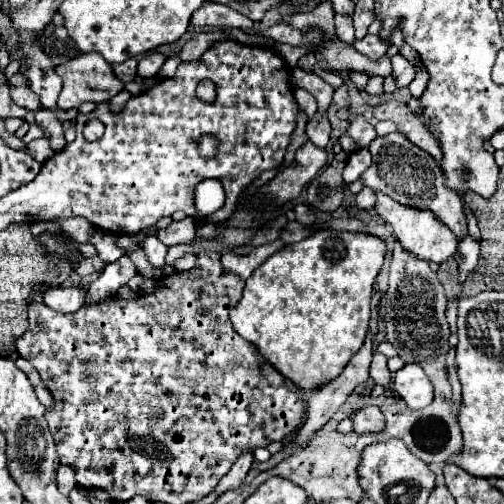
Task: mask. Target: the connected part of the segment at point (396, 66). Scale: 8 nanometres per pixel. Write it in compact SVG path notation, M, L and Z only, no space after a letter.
M395 54L393 58L391 58L391 64L393 64L393 78L395 78L395 82L397 82L397 88L405 88L405 86L409 86L411 84L411 80L415 78L415 66L407 60L407 58L403 58L401 54Z

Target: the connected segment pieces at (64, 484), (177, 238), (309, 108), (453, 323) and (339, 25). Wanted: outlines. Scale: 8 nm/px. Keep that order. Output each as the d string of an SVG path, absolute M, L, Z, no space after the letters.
M59 466L59 470L57 470L57 482L59 482L61 494L67 496L71 492L71 488L75 486L75 478L73 478L71 466Z
M187 216L181 222L171 222L169 228L159 230L157 238L165 244L165 246L173 246L173 244L185 244L191 242L195 236L195 228L197 228L197 220Z
M295 88L295 100L297 100L299 108L305 112L307 118L315 116L315 112L317 112L317 102L315 102L315 98L313 98L307 90L303 90L303 88Z
M451 300L448 302L446 311L447 320L451 333L457 331L457 316L458 316L458 300Z
M335 14L335 34L337 34L339 40L343 40L347 44L353 44L355 42L355 36L353 36L351 18L341 16L341 14Z

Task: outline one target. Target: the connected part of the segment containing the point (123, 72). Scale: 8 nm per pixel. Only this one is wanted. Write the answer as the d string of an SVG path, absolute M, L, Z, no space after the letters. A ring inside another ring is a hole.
M129 58L129 62L121 62L121 66L113 66L113 72L123 82L135 80L135 76L137 76L137 58Z

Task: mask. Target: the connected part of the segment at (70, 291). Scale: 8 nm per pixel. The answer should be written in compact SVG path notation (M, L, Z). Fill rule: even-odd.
M57 286L57 288L51 288L43 294L43 302L57 310L57 312L63 312L63 314L69 314L69 312L77 312L81 306L83 306L83 298L85 298L85 292L79 290L79 288L63 288L63 286Z

